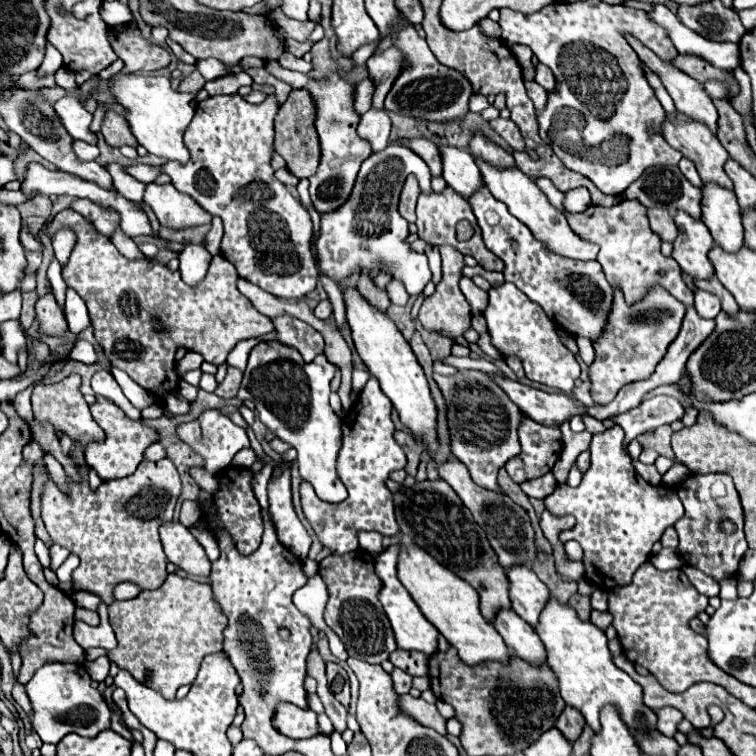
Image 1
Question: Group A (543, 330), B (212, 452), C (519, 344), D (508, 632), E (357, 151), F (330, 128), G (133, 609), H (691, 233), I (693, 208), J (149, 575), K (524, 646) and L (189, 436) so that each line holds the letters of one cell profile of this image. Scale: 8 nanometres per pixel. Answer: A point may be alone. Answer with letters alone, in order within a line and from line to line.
A C
B L
D K
E F
G
H
I
J

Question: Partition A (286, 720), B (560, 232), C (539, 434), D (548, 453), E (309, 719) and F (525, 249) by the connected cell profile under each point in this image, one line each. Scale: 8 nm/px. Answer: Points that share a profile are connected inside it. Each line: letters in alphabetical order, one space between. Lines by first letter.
A E
B
C D
F

